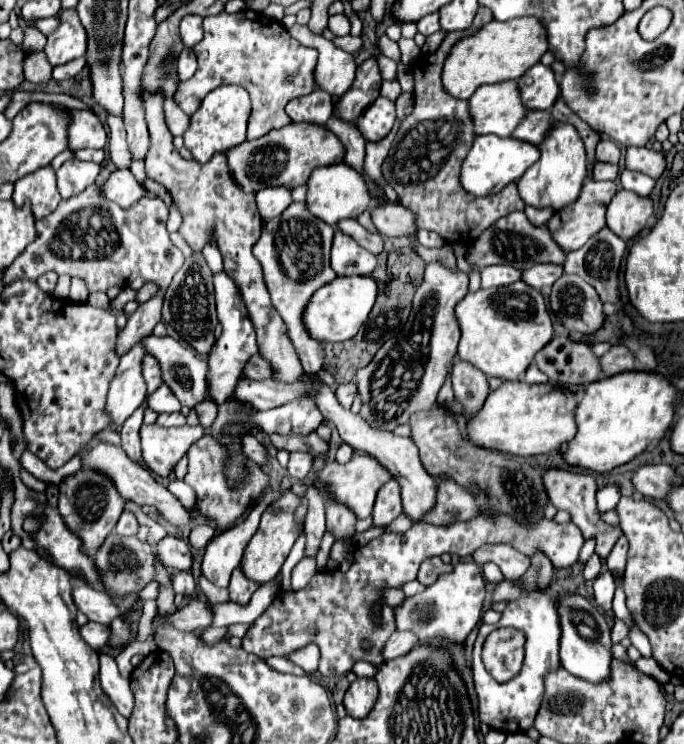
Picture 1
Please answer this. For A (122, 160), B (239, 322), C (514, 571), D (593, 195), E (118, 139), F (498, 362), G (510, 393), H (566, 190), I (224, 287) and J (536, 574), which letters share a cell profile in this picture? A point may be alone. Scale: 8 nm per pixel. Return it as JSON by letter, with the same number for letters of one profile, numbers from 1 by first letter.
{"A":1,"B":2,"C":3,"D":4,"E":1,"F":5,"G":6,"H":7,"I":2,"J":8}

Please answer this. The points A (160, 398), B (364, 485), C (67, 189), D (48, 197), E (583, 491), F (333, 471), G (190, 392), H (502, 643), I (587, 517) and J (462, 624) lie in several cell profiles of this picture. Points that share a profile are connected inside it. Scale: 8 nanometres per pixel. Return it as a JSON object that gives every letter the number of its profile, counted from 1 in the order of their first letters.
{"A":1,"B":2,"C":3,"D":4,"E":5,"F":2,"G":6,"H":7,"I":5,"J":8}

